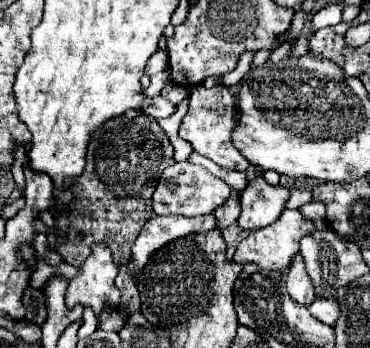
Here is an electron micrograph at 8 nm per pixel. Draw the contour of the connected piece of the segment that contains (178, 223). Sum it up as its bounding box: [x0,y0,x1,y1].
[132,214,214,278]

